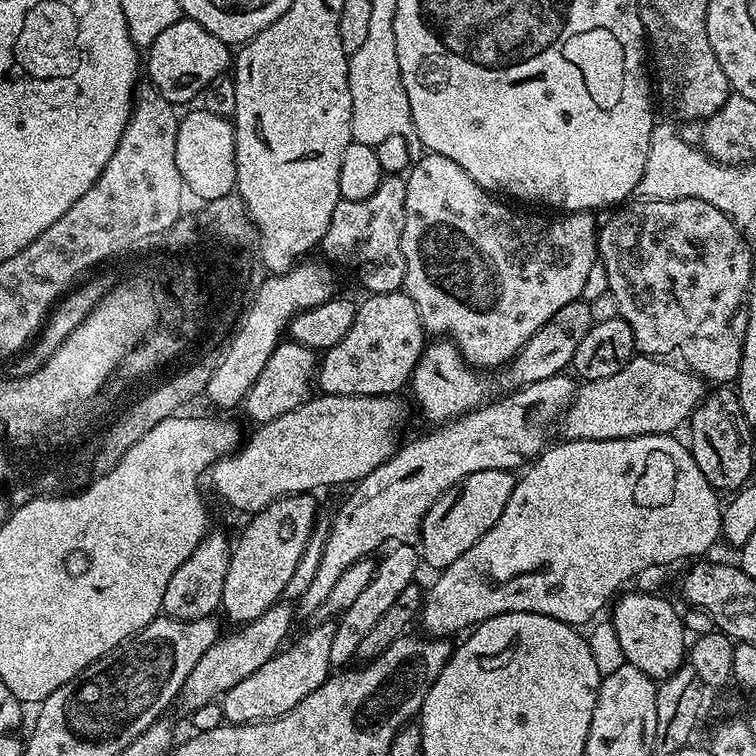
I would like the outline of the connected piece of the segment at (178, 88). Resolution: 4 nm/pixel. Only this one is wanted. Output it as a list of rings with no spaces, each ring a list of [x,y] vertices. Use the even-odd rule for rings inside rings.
[[[181,17],[174,26],[168,26],[158,34],[147,49],[144,64],[146,76],[152,87],[174,105],[183,106],[200,96],[224,71],[229,71],[234,56],[230,46],[215,38],[208,30],[188,17]]]

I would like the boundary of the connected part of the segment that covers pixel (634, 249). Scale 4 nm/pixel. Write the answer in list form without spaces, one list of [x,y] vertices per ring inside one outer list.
[[[636,198],[612,214],[598,228],[598,264],[607,291],[608,288],[612,291],[615,311],[633,331],[635,351],[641,356],[675,358],[705,381],[713,380],[713,385],[731,385],[740,377],[748,321],[748,287],[754,274],[752,252],[736,229],[737,221],[718,210],[718,206],[710,206],[710,202],[698,198]]]

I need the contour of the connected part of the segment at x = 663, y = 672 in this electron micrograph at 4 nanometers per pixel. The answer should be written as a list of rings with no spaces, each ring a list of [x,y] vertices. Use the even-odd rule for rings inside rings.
[[[626,592],[611,605],[610,623],[618,633],[625,661],[638,666],[642,674],[659,682],[674,674],[686,662],[686,629],[681,609],[676,609],[670,601],[660,596],[651,596],[648,592]]]

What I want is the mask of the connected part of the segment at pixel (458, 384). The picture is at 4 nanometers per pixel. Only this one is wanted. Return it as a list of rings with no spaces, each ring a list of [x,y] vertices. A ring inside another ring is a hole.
[[[436,338],[425,347],[412,371],[410,389],[420,412],[429,420],[429,425],[447,424],[460,416],[480,408],[489,399],[488,384],[481,373],[465,360],[456,345],[448,338]]]

